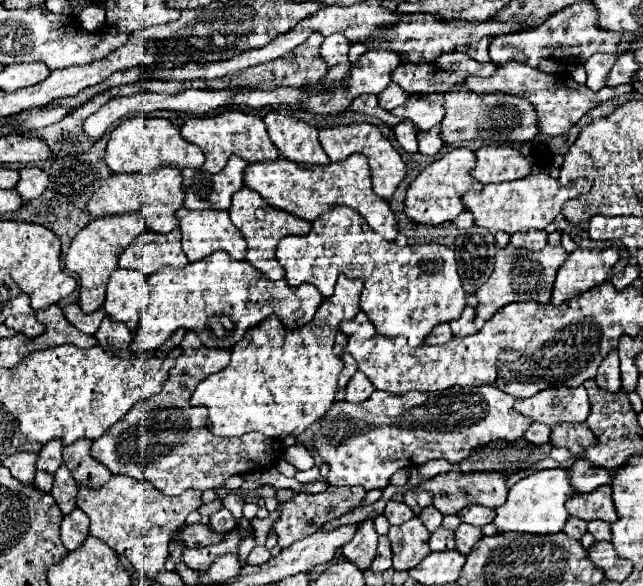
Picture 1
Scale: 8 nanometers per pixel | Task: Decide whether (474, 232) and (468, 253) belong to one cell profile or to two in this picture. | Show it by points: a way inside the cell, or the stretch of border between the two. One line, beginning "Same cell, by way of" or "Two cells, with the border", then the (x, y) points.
Same cell, by way of (469, 241)

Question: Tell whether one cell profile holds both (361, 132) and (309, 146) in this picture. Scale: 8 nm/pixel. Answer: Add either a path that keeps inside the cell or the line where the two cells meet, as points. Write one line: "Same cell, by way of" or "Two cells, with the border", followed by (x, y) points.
Two cells, with the border (319, 130), (320, 145), (322, 145), (322, 149), (324, 149), (326, 155), (330, 157), (331, 162)

